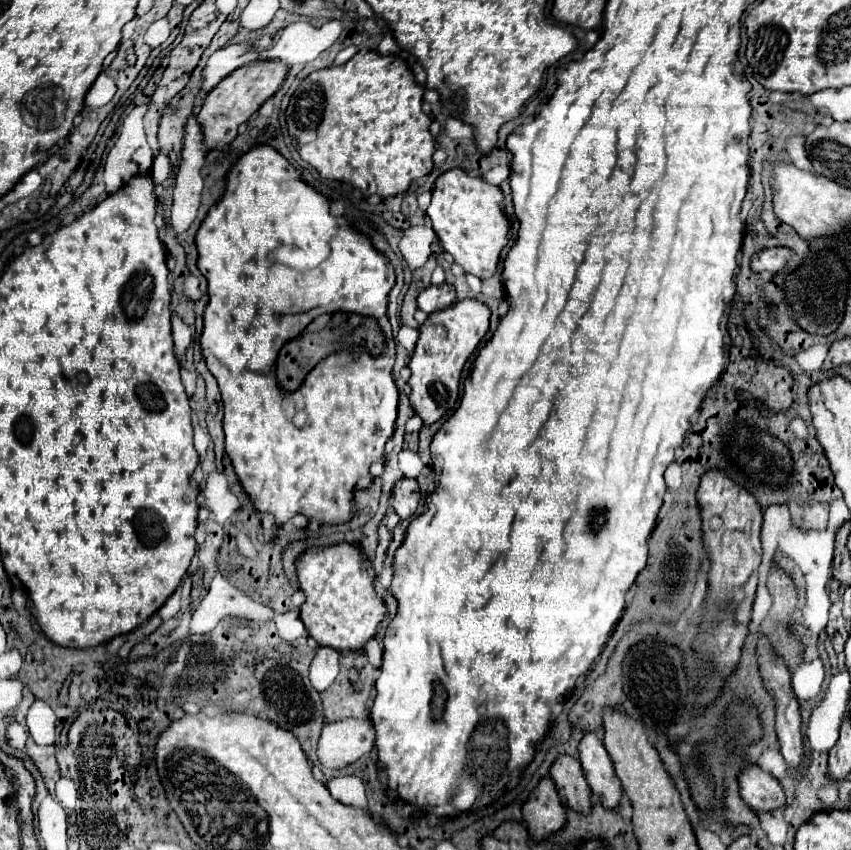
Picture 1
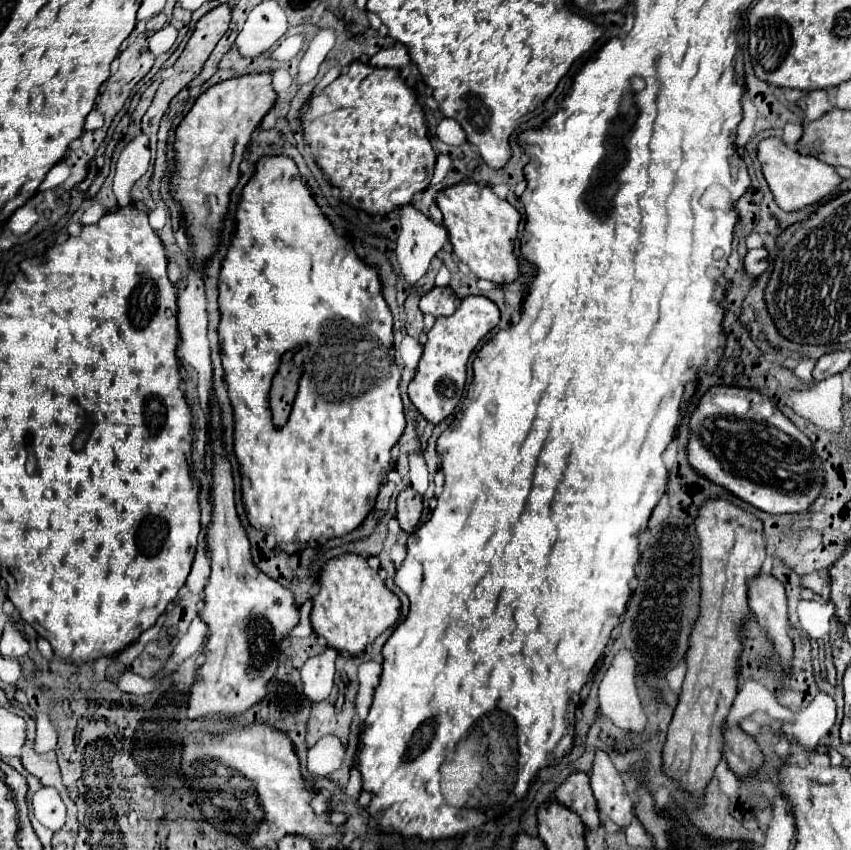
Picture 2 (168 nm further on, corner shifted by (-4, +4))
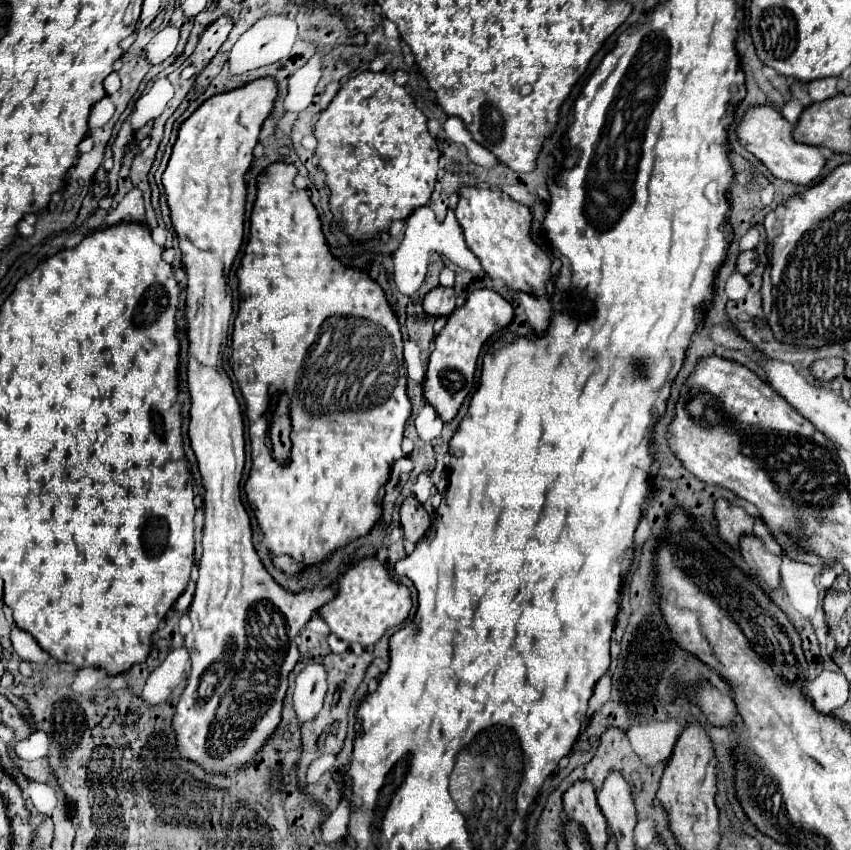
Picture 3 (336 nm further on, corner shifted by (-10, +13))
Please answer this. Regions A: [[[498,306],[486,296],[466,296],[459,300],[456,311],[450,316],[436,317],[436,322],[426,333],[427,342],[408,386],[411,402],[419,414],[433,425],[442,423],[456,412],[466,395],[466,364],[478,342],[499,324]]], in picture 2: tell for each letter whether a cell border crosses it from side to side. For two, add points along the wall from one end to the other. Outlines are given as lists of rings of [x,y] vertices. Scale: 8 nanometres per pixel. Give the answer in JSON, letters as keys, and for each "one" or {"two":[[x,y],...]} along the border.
{"A":"one"}

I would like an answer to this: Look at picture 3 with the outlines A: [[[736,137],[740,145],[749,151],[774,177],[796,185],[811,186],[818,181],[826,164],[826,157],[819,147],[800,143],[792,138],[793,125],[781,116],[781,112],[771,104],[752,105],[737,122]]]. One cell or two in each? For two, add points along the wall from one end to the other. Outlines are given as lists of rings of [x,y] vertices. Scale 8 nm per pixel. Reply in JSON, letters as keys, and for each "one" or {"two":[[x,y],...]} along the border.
{"A":"one"}

